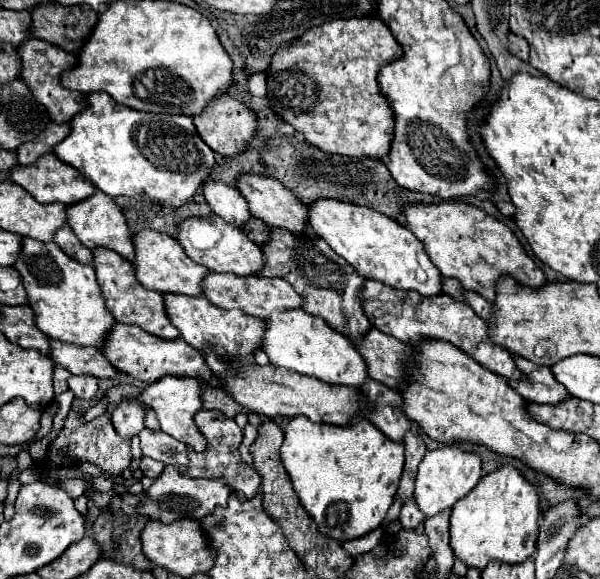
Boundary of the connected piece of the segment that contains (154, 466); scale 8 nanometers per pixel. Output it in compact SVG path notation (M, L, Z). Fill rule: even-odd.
M143 457L143 459L141 459L141 471L143 471L145 477L157 479L157 477L163 473L163 467L165 467L165 465L161 465L159 461L153 461L153 459L149 459L149 457Z

